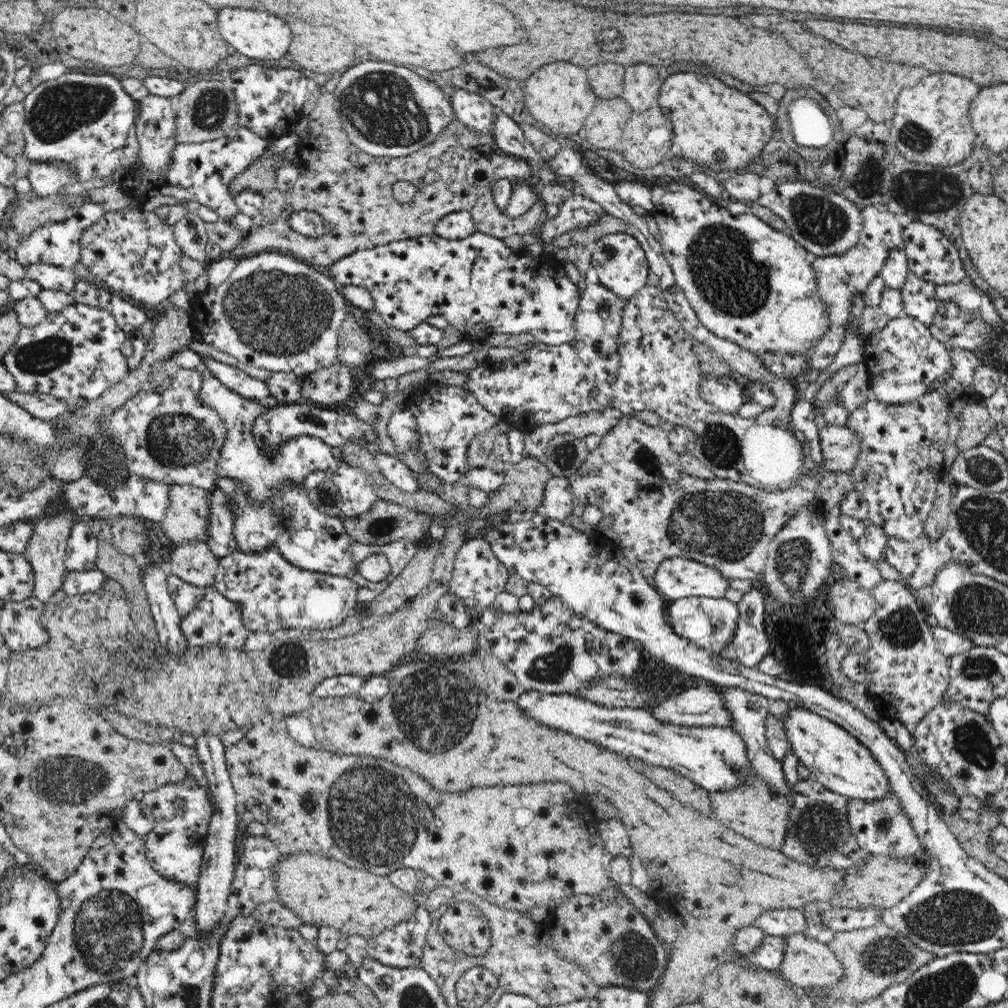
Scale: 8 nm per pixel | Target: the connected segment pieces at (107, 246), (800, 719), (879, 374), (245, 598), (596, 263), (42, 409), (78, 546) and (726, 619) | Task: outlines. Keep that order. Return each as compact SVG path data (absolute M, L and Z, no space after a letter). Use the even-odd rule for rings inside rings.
M129 209L104 212L102 218L98 218L98 222L83 231L78 248L81 251L80 263L87 266L108 291L120 292L124 297L150 306L161 307L168 298L180 291L186 282L180 266L184 254L181 246L175 241L173 226L168 225L153 211Z
M802 706L789 709L781 721L786 739L790 743L789 750L808 768L812 779L821 788L848 799L866 801L884 799L892 790L884 770L871 750L839 724Z
M907 315L890 319L888 325L882 328L876 336L871 336L866 340L864 348L863 361L866 362L873 395L880 402L885 402L886 404L914 402L924 392L932 390L932 382L942 374L946 374L952 367L949 346L938 341L924 324Z
M278 549L260 554L231 552L219 559L215 587L238 605L242 622L250 631L272 633L280 628L329 630L331 633L356 608L357 584L347 577L315 573L286 561Z
M627 232L602 236L596 240L596 246L591 251L591 264L596 269L599 284L620 299L627 301L645 286L649 272L647 258L640 243Z
M8 390L3 393L10 402L20 405L24 411L40 420L50 421L64 414L64 412L75 408L59 401L56 397L49 394L18 392L17 390Z
M78 519L71 528L65 550L65 565L68 571L95 569L94 560L98 552L98 538L86 523Z
M688 597L672 600L668 603L668 616L672 620L672 630L683 639L689 640L696 646L707 649L707 652L720 654L730 643L737 631L739 610L737 604L724 598Z

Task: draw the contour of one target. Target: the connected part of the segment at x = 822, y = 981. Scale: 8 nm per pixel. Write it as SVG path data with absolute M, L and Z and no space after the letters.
M805 932L782 936L782 943L784 943L784 956L776 973L788 979L800 993L816 987L829 988L842 977L842 965L828 944L818 942Z

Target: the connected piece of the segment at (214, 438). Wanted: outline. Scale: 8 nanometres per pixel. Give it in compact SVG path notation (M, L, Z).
M180 368L175 377L170 377L170 386L162 393L147 390L130 398L114 414L106 417L100 428L100 437L110 437L123 453L122 465L126 475L138 475L143 479L156 480L168 485L192 485L211 493L217 489L217 466L221 457L222 447L228 438L228 428L211 406L201 396L203 378L201 370Z

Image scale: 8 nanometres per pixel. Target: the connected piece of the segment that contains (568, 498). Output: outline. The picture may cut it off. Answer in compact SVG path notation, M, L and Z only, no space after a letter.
M553 476L547 480L541 511L551 519L567 523L574 497L569 479Z

